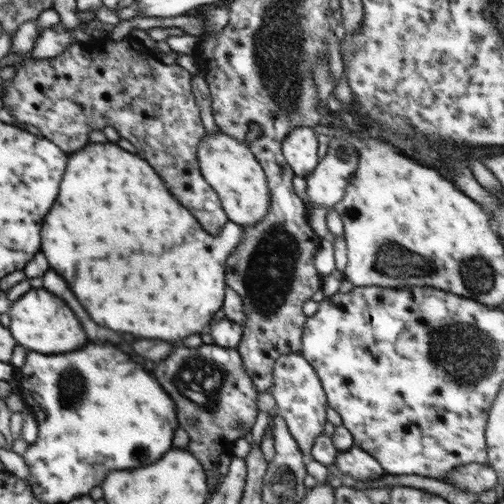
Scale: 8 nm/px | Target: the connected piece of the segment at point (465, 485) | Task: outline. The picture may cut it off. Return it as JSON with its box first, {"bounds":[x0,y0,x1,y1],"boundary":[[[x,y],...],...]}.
{"bounds":[441,463,498,495],"boundary":[[[472,463],[454,468],[448,477],[441,481],[452,484],[465,493],[479,495],[484,490],[492,490],[498,486],[496,472],[488,464]]]}

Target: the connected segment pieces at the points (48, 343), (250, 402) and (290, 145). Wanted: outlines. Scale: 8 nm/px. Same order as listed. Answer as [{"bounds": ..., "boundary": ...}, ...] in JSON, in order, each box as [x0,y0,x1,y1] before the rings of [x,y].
[{"bounds":[8,287,86,354],"boundary":[[[42,287],[27,291],[20,300],[12,303],[8,313],[11,316],[10,333],[17,344],[22,345],[27,351],[40,354],[62,354],[86,344],[86,332],[80,320],[76,318],[76,314],[66,306],[64,300],[42,290]]]},{"bounds":[152,343,259,470],"boundary":[[[206,343],[197,348],[182,344],[174,348],[176,350],[160,362],[152,374],[177,406],[179,427],[190,437],[186,450],[200,461],[204,470],[208,470],[224,452],[224,440],[230,438],[230,442],[235,442],[249,437],[248,432],[251,432],[259,413],[258,392],[236,349]]]},{"bounds":[282,127,320,177],"boundary":[[[298,127],[287,134],[282,150],[295,176],[306,177],[315,170],[320,161],[318,145],[317,133],[312,127]]]}]

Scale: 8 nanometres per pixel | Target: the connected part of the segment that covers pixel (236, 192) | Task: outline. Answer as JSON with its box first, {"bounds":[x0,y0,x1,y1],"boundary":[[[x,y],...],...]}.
{"bounds":[197,130,270,228],"boundary":[[[220,130],[215,133],[208,133],[202,137],[200,144],[197,146],[197,159],[202,176],[218,194],[229,222],[234,222],[234,224],[238,224],[242,228],[248,228],[248,226],[257,227],[257,224],[266,218],[268,210],[270,210],[270,189],[267,185],[263,166],[252,154],[247,144],[224,134]]]}

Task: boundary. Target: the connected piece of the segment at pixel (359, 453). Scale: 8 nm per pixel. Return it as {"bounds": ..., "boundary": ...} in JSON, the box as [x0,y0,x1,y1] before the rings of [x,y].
{"bounds":[334,445,386,481],"boundary":[[[352,445],[348,450],[339,451],[334,463],[344,476],[362,481],[380,479],[386,474],[371,454],[356,445]]]}

